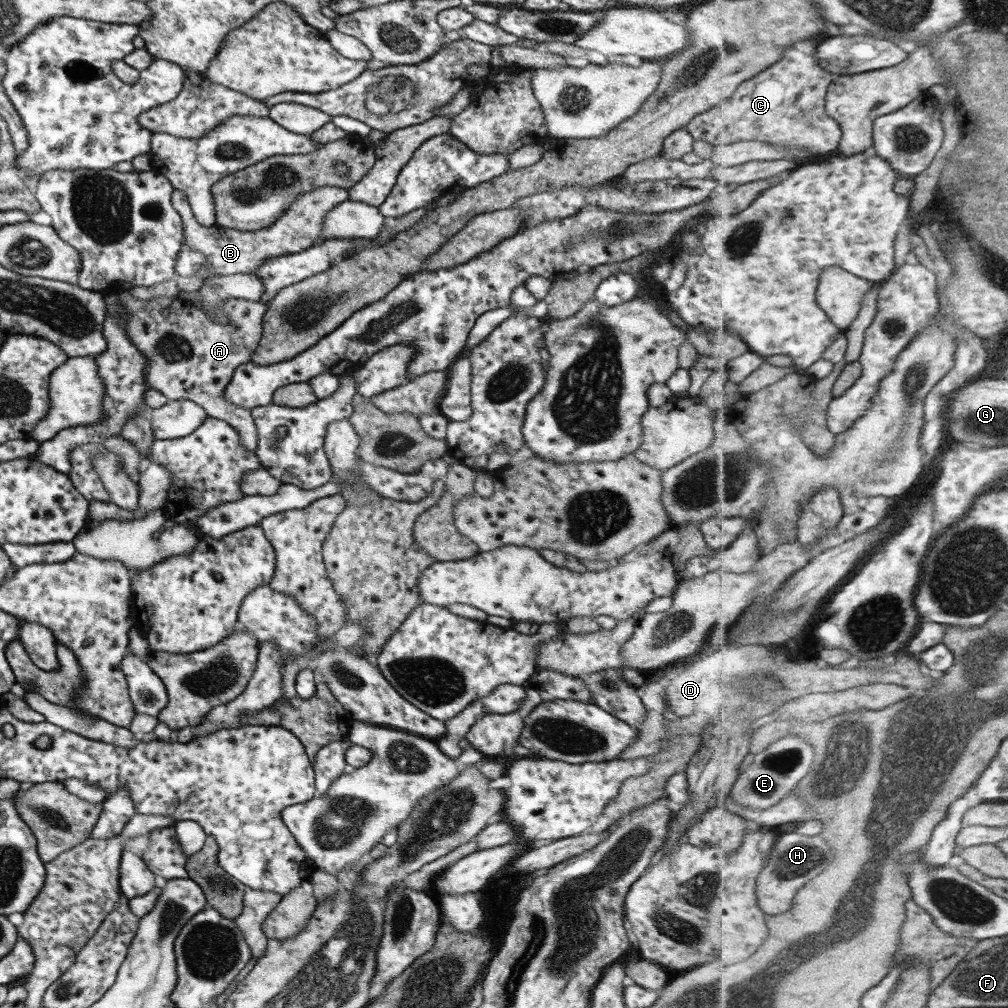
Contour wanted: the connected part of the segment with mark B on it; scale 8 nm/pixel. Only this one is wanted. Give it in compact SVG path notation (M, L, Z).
M318 187L313 191L299 194L283 212L266 228L255 231L237 231L220 226L202 226L195 218L187 196L180 190L173 190L171 201L173 207L183 220L184 248L201 252L206 256L209 268L199 270L187 277L178 277L177 285L181 291L198 290L209 276L216 274L248 274L257 270L268 258L280 258L282 255L302 252L321 240L325 214L341 202L349 199L349 189L340 187Z

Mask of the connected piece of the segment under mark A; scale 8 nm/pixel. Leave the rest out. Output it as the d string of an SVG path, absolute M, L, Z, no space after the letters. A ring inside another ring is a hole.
M124 291L120 293L116 293L119 296L119 301L121 305L127 310L127 324L125 324L125 331L127 335L131 338L131 341L135 344L136 348L139 348L139 351L146 356L149 364L147 364L147 368L145 368L145 379L147 380L148 386L150 388L157 390L162 393L168 400L182 400L188 399L193 400L196 404L199 404L204 408L208 417L216 418L218 420L224 420L230 426L233 426L237 429L237 433L239 434L239 440L241 441L241 445L244 448L247 448L250 452L256 452L258 446L258 431L254 422L254 419L251 415L251 410L242 408L241 406L236 406L229 402L229 400L225 399L225 388L229 385L230 379L234 374L234 371L241 365L246 364L251 361L251 354L254 349L257 348L259 340L262 336L263 331L263 320L264 315L267 311L267 305L264 302L260 301L250 301L246 299L239 298L229 298L223 302L223 313L227 316L226 323L219 323L218 321L212 320L204 311L200 310L198 307L194 307L191 304L185 304L178 297L173 297L166 301L162 297L151 298L150 300L142 300L138 298L136 291Z

